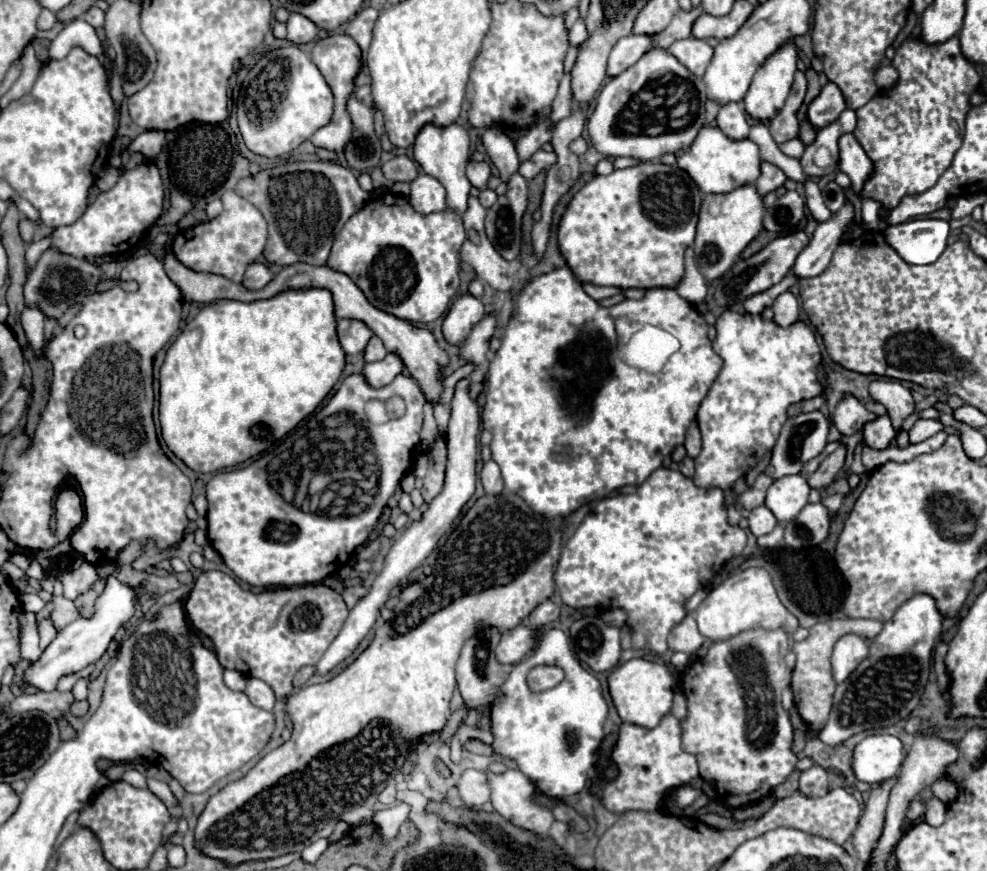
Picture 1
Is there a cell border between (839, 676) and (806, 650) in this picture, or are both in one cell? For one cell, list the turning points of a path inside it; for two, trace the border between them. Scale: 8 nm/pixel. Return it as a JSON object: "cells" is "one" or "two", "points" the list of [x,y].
{"cells":"two","points":[[837,685],[836,682],[834,682],[834,678],[832,678],[830,658],[834,646],[836,645],[836,642],[840,640],[842,636],[850,634]]}

